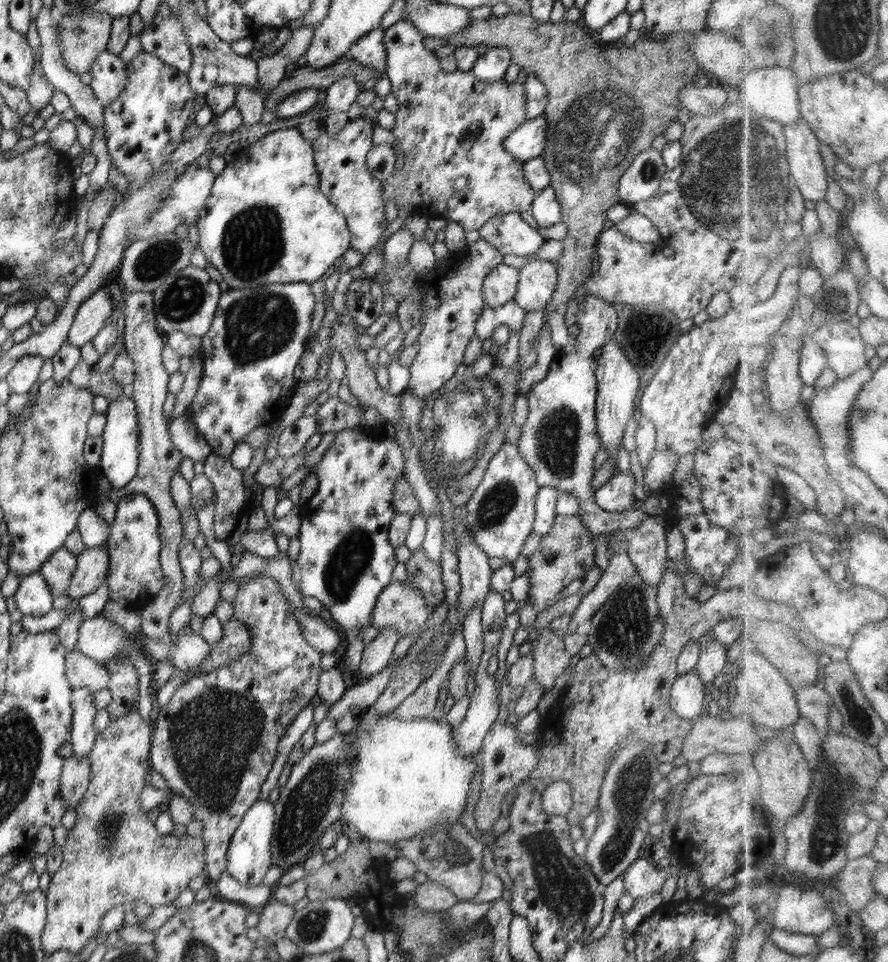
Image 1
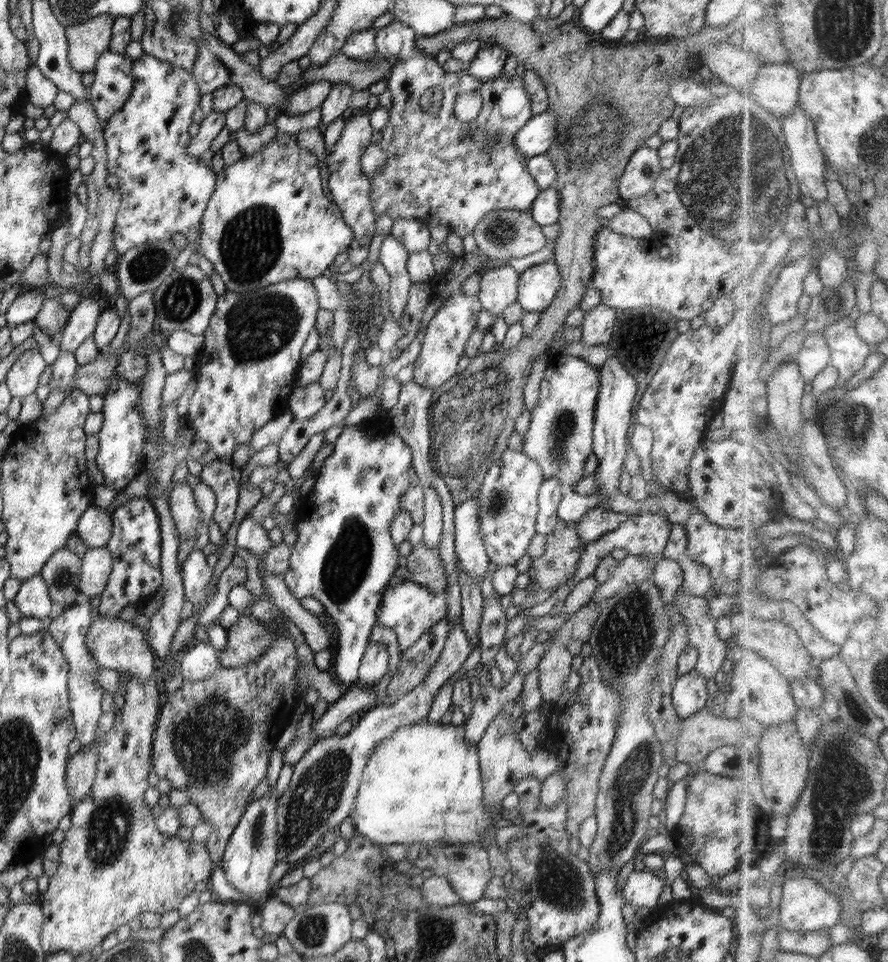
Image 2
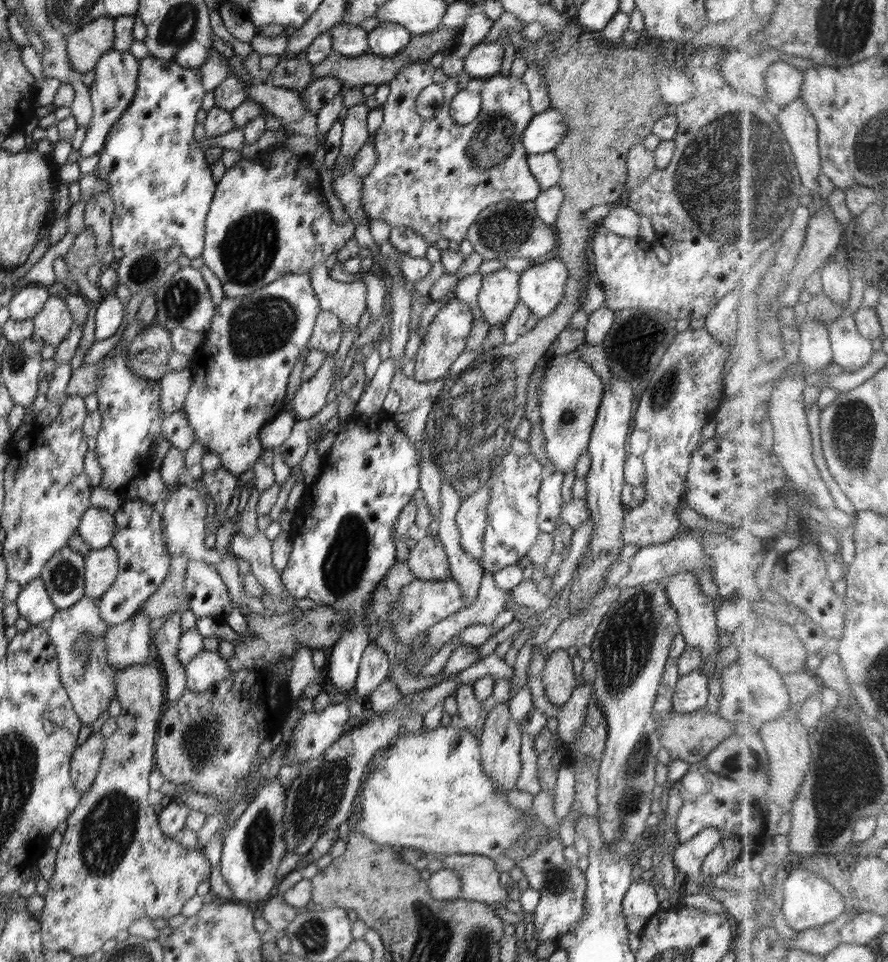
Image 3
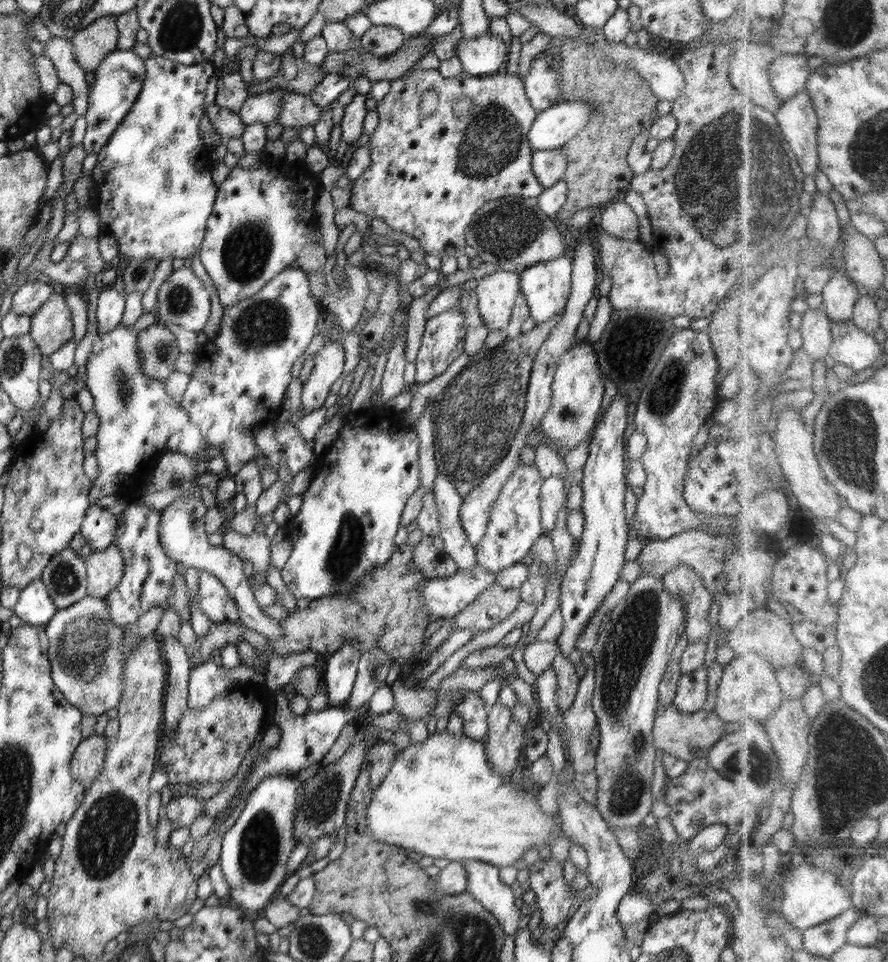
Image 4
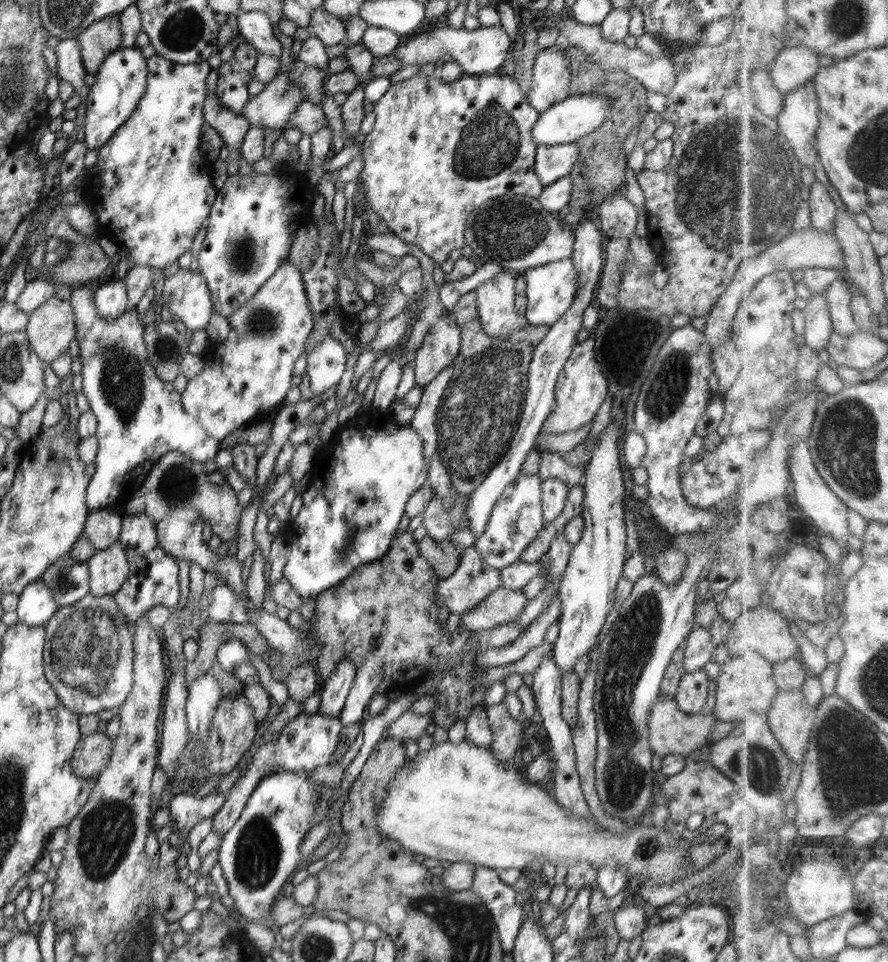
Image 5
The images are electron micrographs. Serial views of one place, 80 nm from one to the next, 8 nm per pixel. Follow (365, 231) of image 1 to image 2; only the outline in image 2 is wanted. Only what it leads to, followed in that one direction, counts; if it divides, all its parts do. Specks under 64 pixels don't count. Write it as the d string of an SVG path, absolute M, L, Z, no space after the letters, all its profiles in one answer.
M355 110L354 114L347 118L336 146L332 147L330 153L325 150L326 157L323 162L331 172L328 188L332 193L335 205L340 209L344 222L350 226L354 234L354 241L365 238L368 238L368 241L372 240L377 224L378 214L373 211L373 202L371 201L372 180L362 173L362 167L360 167L360 158L362 158L364 150L372 144L372 132L369 111Z

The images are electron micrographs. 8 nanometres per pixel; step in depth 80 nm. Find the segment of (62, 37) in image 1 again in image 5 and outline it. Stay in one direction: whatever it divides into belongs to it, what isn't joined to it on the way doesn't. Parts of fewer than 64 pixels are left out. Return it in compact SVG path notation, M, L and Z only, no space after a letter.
M110 15L93 22L76 36L84 68L96 73L107 56L122 46L119 15Z

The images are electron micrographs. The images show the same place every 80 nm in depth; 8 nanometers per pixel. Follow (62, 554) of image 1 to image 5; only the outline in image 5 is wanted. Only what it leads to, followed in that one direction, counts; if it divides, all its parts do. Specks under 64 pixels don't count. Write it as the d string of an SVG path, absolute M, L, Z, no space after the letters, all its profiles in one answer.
M69 554L59 558L42 576L59 607L74 605L87 596L89 579L87 564L78 562Z

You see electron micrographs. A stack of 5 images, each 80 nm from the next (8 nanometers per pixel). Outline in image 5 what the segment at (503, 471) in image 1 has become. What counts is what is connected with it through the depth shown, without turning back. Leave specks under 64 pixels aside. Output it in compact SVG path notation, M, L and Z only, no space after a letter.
M523 471L503 490L501 497L496 501L491 515L489 516L485 531L475 539L474 548L480 553L485 566L502 570L516 562L521 554L528 548L537 534L545 527L541 501L541 482L543 480L538 474L526 474Z

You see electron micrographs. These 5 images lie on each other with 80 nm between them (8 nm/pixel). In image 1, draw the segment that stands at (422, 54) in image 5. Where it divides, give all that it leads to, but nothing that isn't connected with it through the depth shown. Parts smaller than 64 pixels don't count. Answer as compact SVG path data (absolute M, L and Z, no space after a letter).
M487 47L484 54L476 59L470 71L482 82L502 81L512 60L509 50L502 47Z

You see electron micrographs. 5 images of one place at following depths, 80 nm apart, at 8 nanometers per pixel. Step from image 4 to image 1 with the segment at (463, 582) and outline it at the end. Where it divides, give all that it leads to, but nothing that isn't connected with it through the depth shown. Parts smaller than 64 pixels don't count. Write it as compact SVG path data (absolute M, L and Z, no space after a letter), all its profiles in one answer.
M394 581L376 599L370 626L377 630L394 627L403 639L420 633L434 610L426 606L422 594L414 586Z

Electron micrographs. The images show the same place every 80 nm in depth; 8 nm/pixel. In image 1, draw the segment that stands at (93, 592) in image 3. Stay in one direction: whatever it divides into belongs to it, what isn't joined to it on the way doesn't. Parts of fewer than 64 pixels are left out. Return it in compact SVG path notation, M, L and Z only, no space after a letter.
M88 548L77 555L76 571L70 579L66 596L77 601L100 588L109 570L109 554L107 550Z

